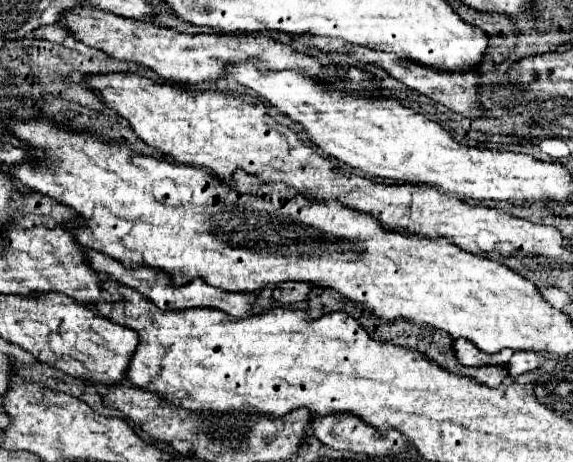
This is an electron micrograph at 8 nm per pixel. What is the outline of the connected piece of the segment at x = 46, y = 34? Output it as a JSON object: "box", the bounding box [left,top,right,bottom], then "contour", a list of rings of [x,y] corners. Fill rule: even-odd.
{"box":[32,24,70,42],"contour":[[[50,24],[50,26],[42,26],[42,28],[38,28],[36,32],[32,32],[34,34],[34,38],[44,38],[44,40],[52,40],[52,42],[62,42],[64,38],[68,38],[70,36],[70,32],[68,32],[68,28],[66,26],[62,26],[62,24]]]}

